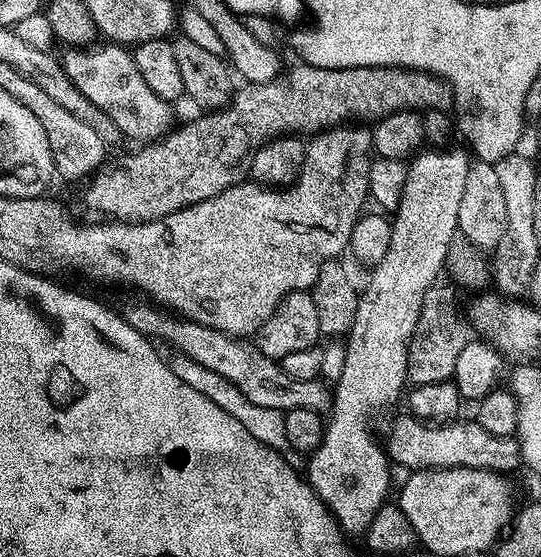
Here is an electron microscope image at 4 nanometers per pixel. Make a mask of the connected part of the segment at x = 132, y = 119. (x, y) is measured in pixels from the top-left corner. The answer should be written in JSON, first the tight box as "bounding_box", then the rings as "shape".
{"bounding_box":[63,43,174,143],"shape":[[[105,43],[102,49],[98,47],[73,47],[63,57],[63,64],[71,83],[103,111],[103,115],[111,115],[115,127],[133,143],[152,143],[160,141],[166,133],[174,128],[174,106],[168,101],[159,99],[151,87],[139,75],[139,67],[135,67],[132,52],[126,46],[116,43]]]}

